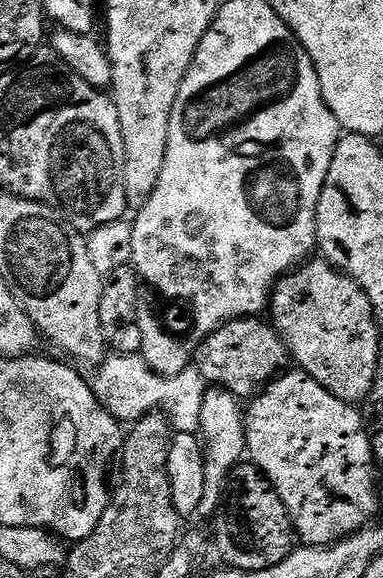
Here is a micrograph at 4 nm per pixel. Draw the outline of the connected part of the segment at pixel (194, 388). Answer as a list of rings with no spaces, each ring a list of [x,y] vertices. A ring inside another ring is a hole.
[[[116,353],[108,355],[95,371],[94,378],[91,378],[92,392],[115,420],[132,424],[148,413],[160,410],[167,415],[175,432],[198,433],[207,383],[193,366],[175,376],[159,376],[145,363],[142,355]]]

